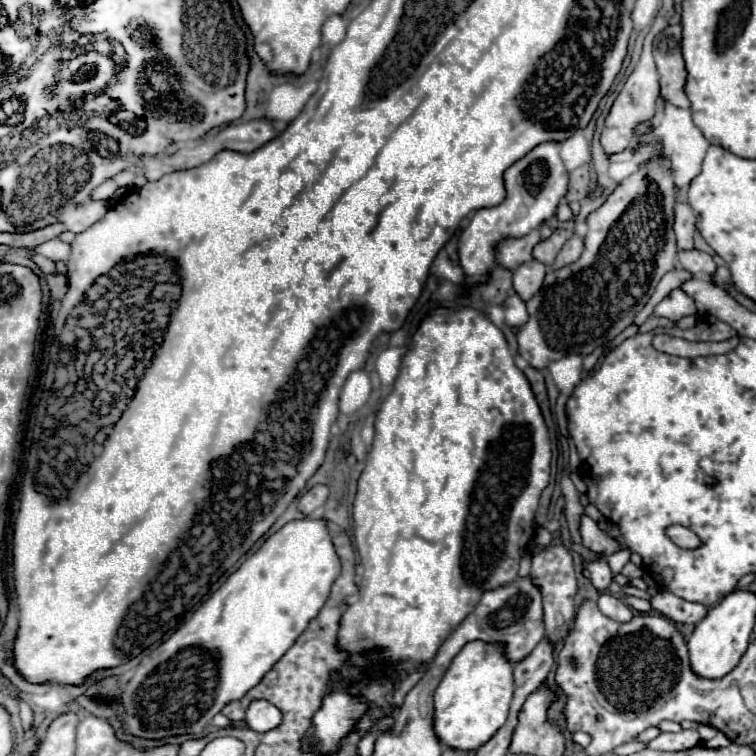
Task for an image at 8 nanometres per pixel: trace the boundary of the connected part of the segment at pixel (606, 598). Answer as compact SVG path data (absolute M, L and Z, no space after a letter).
M609 592L599 594L597 606L605 616L609 616L609 618L613 618L617 622L629 622L629 618L633 618L633 610L621 598L617 598L617 596L609 594Z

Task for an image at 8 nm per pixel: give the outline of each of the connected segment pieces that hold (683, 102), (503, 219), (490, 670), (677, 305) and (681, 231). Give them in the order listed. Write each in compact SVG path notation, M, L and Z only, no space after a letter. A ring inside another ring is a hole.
M667 26L653 42L653 54L661 76L661 96L679 108L689 108L685 94L687 70L681 56L681 26Z
M541 142L529 154L525 154L521 160L511 164L503 174L505 190L507 190L505 200L493 208L479 208L473 214L469 226L461 232L459 260L465 270L465 280L469 284L487 280L487 272L495 264L495 244L497 242L501 242L505 238L525 236L531 230L539 228L545 220L549 220L555 214L559 200L567 194L567 184L569 184L569 172L559 156L559 148L561 148L561 142ZM535 160L547 162L547 178L543 180L541 186L535 186L527 176L527 166Z
M467 642L461 652L451 660L449 670L445 672L441 684L435 690L435 732L447 746L459 750L475 750L483 746L503 724L513 700L513 664L505 654L503 642Z
M681 288L673 290L669 296L665 296L653 310L653 316L663 316L669 320L679 320L683 316L695 314L695 302L691 296L687 296Z
M677 204L675 206L675 226L677 234L677 246L681 250L691 250L693 248L693 234L695 234L695 218L693 212L689 210L689 204Z

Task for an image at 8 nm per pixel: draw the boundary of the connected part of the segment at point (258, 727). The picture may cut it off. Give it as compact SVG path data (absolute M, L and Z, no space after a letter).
M253 700L247 708L247 724L255 732L267 732L281 724L281 710L267 700Z

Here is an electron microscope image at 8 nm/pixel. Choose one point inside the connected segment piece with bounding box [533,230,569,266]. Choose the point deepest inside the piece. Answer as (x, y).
(546, 250)

